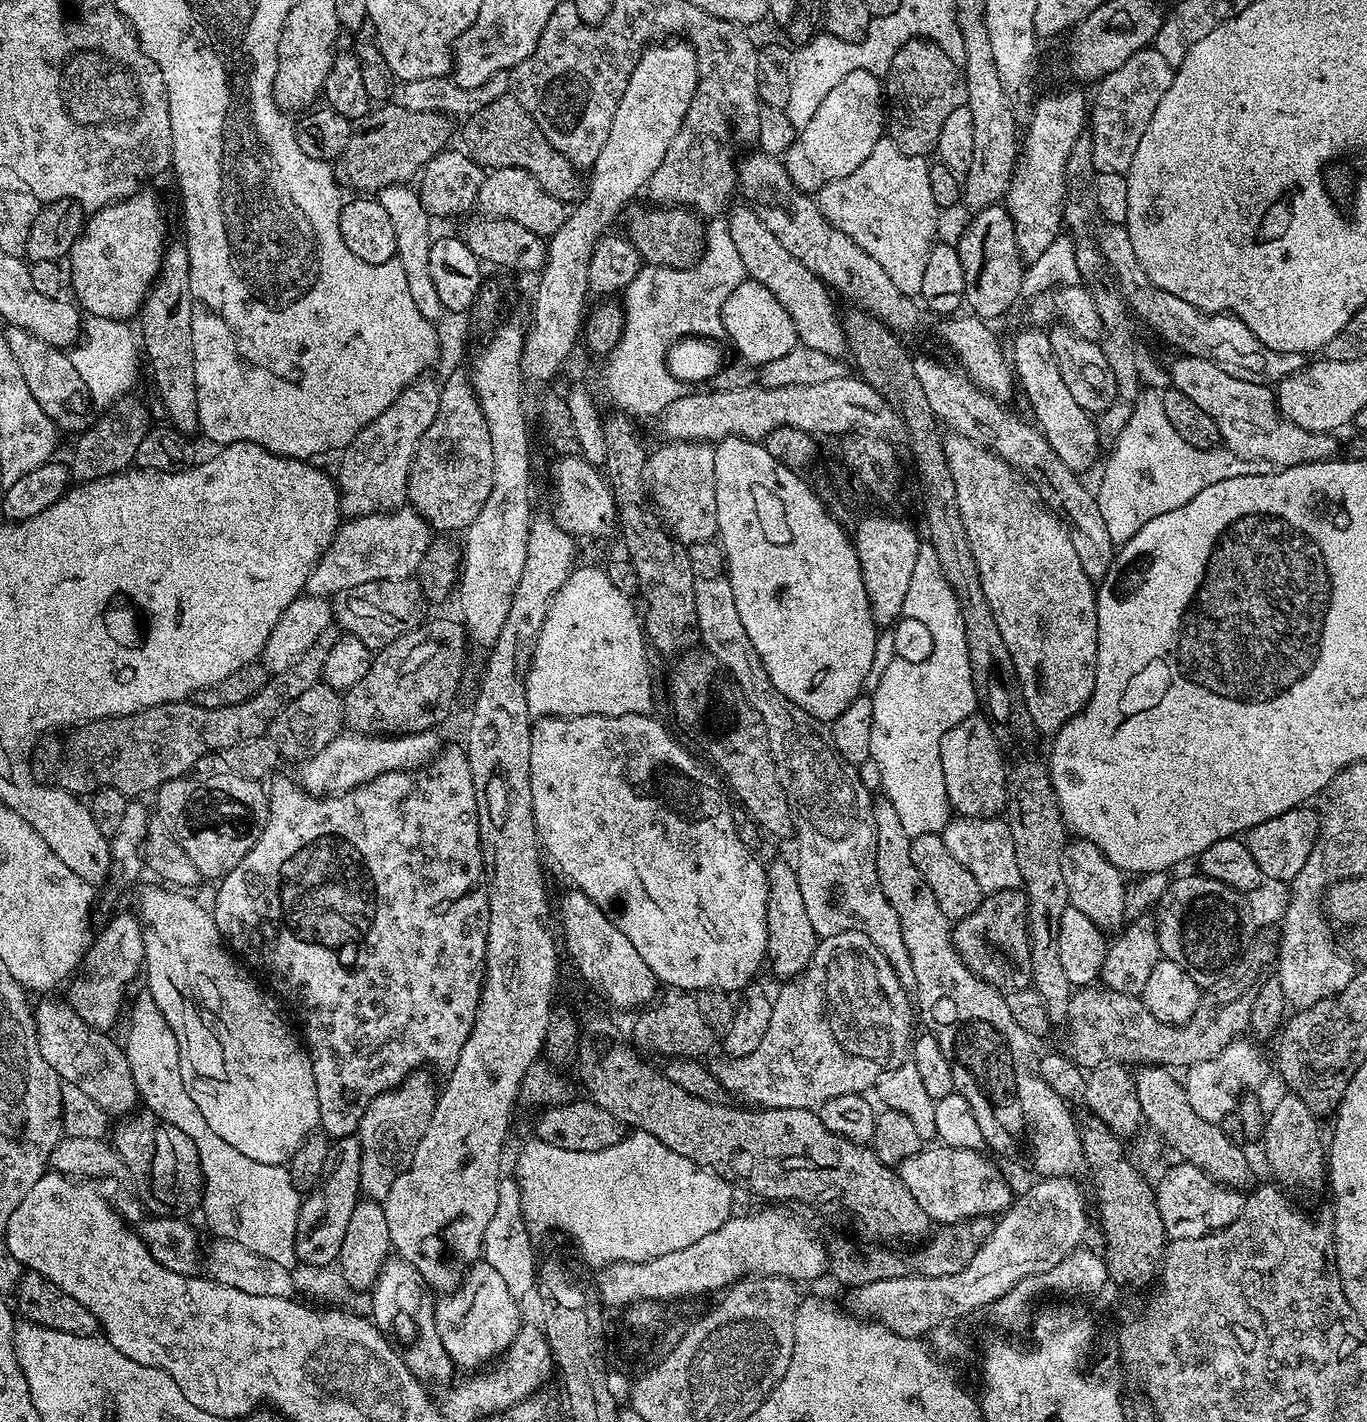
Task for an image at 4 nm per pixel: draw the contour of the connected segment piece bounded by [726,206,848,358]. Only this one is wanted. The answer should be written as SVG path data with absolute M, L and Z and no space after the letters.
M733 207L727 213L726 223L738 254L742 254L745 273L762 286L766 286L766 290L770 290L770 294L774 294L774 298L782 302L786 314L790 314L794 322L799 343L809 346L812 350L819 350L822 354L830 354L833 358L840 358L843 353L845 355L848 350L846 332L841 322L841 314L836 313L836 304L832 301L833 293L828 285L822 283L810 270L806 270L806 266L798 262L798 258L792 257L779 244L778 238L774 238L774 234L770 234L770 230L762 226L752 207L743 207Z

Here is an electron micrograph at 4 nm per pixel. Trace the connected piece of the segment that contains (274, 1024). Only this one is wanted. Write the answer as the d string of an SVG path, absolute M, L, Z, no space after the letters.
M151 883L137 894L134 905L144 925L143 971L146 976L148 972L147 992L158 1002L162 1018L170 1022L170 1030L178 1038L182 1084L194 1098L206 1126L222 1142L230 1142L238 1154L246 1154L254 1162L287 1165L320 1123L318 1090L308 1049L294 1028L292 1033L291 1026L280 1017L277 997L265 991L261 981L230 951L211 911L183 891Z

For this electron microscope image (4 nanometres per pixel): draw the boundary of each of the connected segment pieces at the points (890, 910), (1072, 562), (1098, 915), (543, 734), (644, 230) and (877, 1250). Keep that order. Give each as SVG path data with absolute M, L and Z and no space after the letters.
M727 578L718 580L696 581L696 609L698 610L698 626L703 647L718 658L721 666L732 675L742 694L758 710L762 722L766 726L766 734L770 742L770 754L780 779L782 790L788 799L792 811L792 827L796 840L796 856L794 863L798 874L798 886L802 886L802 899L806 905L806 915L813 924L817 937L842 934L846 930L858 930L866 934L886 954L890 966L898 974L898 978L906 986L914 981L914 966L910 966L910 954L906 950L906 942L902 938L902 926L898 922L898 914L894 914L894 906L886 902L886 894L882 894L882 886L876 873L876 831L874 830L874 796L868 793L864 780L859 776L857 765L847 764L838 754L838 746L834 746L832 729L827 723L810 714L795 708L786 697L770 682L766 674L764 659L750 642L750 634L746 634L746 626L742 626L742 618L738 618L738 606L734 606L734 590Z
M949 431L942 441L946 466L950 466L952 489L958 502L960 521L966 530L966 538L970 542L970 550L974 554L974 562L978 566L982 594L986 594L986 602L990 602L990 610L994 610L994 622L998 622L998 631L1006 642L1006 650L1010 650L1010 658L1014 662L1016 682L1020 690L1020 699L1024 701L1037 733L1054 734L1062 725L1070 722L1070 718L1074 718L1083 710L1088 705L1089 698L1094 694L1096 663L1098 662L1098 610L1096 609L1094 581L1086 574L1086 570L1082 570L1082 562L1078 562L1078 554L1074 550L1074 542L1070 542L1067 524L1044 505L1043 500L1036 495L1035 488L1020 475L1017 469L1011 468L1001 456L997 456L990 449L978 446L978 442L970 442L970 438L966 438L960 432Z
M1072 838L1065 843L1062 850L1062 875L1066 882L1069 905L1082 910L1082 914L1086 914L1086 918L1104 929L1105 933L1115 933L1125 923L1128 916L1125 873L1116 868L1114 862L1106 859L1102 850L1094 846L1094 842Z
M626 714L625 716L545 716L537 719L532 726L532 741L530 742L530 770L528 777L530 778L530 794L532 795L532 813L536 819L536 834L540 837L543 851L560 867L560 872L569 880L573 889L585 892L594 903L603 910L606 918L610 918L610 922L614 922L614 926L618 926L618 930L622 930L622 934L626 934L626 938L630 938L630 942L634 946L634 950L638 950L640 955L646 962L646 966L650 966L650 970L655 974L657 981L661 985L667 986L672 990L683 990L689 994L697 994L708 989L720 989L727 994L735 994L734 992L747 989L753 983L752 980L760 972L760 967L765 967L766 957L768 954L768 923L766 922L766 904L768 902L768 874L763 863L759 864L755 860L753 849L742 846L742 838L738 838L738 830L736 829L736 820L732 816L733 805L728 804L729 797L726 795L725 789L716 785L717 777L713 775L707 767L703 768L658 721L655 715L645 714Z
M651 206L627 209L626 236L640 252L643 263L657 268L690 268L704 252L706 224L691 208L679 206Z
M975 1216L951 1226L937 1227L927 1237L923 1247L916 1250L921 1250L921 1252L916 1252L913 1256L908 1253L911 1251L893 1250L888 1246L864 1246L860 1252L859 1246L861 1247L861 1245L855 1239L844 1234L836 1234L840 1236L827 1237L826 1240L828 1272L838 1283L845 1284L848 1290L870 1286L871 1283L882 1282L883 1279L898 1278L899 1276L956 1274L964 1267L969 1266L974 1254L982 1249L982 1244L991 1236L993 1225L993 1221L989 1217Z

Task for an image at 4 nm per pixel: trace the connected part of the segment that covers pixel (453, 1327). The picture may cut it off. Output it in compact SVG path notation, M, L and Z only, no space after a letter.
M477 1262L467 1269L464 1285L453 1296L435 1305L436 1325L446 1346L448 1356L464 1370L476 1370L504 1355L504 1351L520 1333L522 1319L518 1300L511 1296L505 1279L485 1262Z

